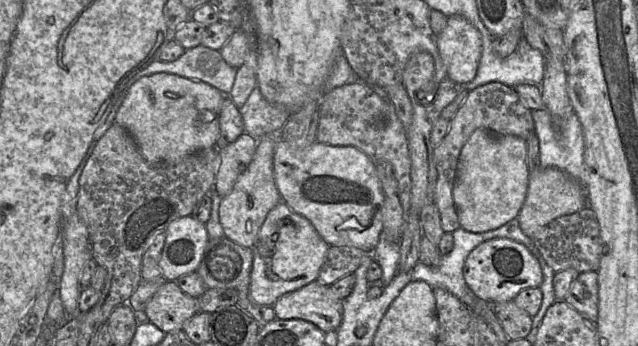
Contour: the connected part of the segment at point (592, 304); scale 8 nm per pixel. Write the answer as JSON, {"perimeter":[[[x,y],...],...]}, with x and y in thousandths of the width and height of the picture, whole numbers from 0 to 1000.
{"perimeter":[[[909,789],[895,821],[884,870],[922,922],[933,928],[939,882],[937,789]]]}

